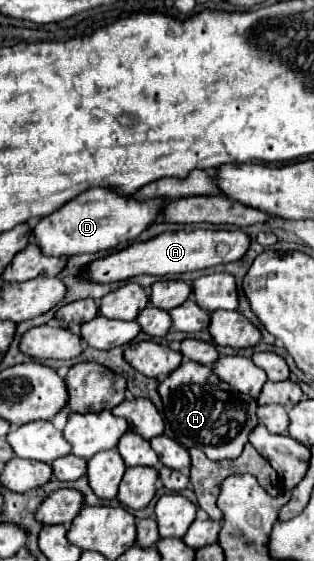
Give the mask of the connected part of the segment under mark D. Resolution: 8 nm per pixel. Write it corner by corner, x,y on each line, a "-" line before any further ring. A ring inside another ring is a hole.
89,187
77,197
69,199
51,215
43,217
31,237
43,255
51,257
71,257
79,253
99,253
109,251
121,243
135,241
141,231
145,231
153,221
157,221
161,203
129,203
129,197
113,195
103,187

